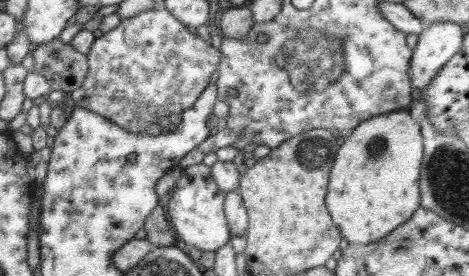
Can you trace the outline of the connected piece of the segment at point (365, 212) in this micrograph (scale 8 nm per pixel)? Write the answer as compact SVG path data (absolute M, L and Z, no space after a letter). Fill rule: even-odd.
M408 110L372 116L360 122L351 131L351 135L342 143L332 163L325 195L328 212L348 243L368 245L377 242L412 217L412 214L421 206L419 179L423 157L421 127L416 120L412 119Z

